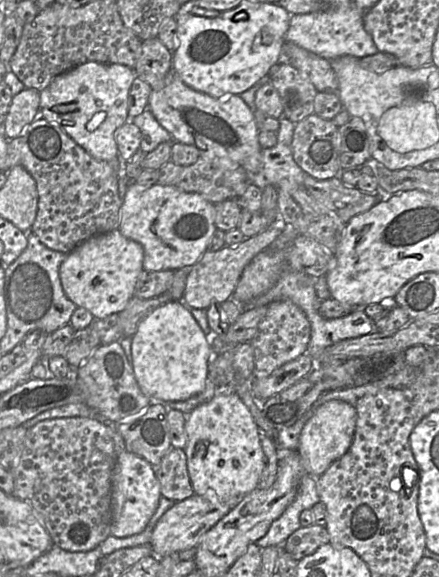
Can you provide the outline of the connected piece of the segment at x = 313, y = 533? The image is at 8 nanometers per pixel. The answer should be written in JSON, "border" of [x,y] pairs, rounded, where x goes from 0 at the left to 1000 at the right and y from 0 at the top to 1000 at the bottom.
{"border":[[[713,908],[699,913],[686,912],[654,932],[642,948],[667,969],[681,972],[745,941],[752,941],[745,917]]]}

